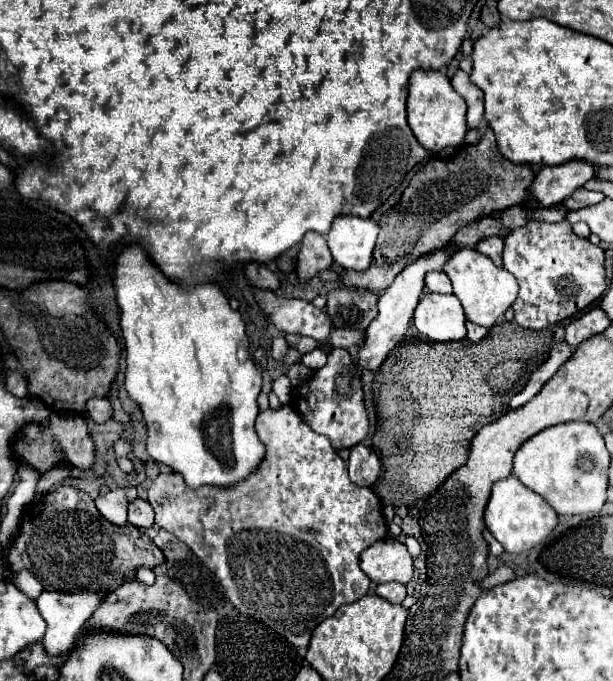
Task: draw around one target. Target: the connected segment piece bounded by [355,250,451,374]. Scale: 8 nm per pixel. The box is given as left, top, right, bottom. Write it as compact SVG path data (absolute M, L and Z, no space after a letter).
M437 250L433 254L427 254L427 256L421 256L417 262L405 266L395 282L383 292L383 296L379 298L377 302L377 308L379 308L379 314L377 318L369 324L367 332L365 332L365 340L357 352L357 360L355 360L355 368L357 372L375 372L383 360L387 358L387 354L399 344L399 340L403 338L403 334L407 332L407 326L409 326L409 320L413 318L413 312L415 312L415 306L421 298L421 292L423 292L423 276L431 270L443 270L443 264L447 262L447 258L451 256L451 252L445 252L445 250Z

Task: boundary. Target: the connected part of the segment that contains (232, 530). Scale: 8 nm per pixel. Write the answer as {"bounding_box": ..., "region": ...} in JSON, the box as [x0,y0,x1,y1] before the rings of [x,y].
{"bounding_box":[149,406,387,652],"region":[[[281,406],[279,410],[265,410],[265,412],[259,412],[257,420],[255,420],[255,430],[257,430],[257,436],[259,440],[263,440],[267,452],[265,452],[265,460],[259,464],[259,468],[255,472],[251,472],[245,480],[239,480],[237,484],[233,486],[201,486],[201,488],[187,488],[183,476],[179,476],[177,472],[161,472],[149,486],[149,504],[153,506],[155,510],[155,524],[159,524],[163,530],[171,532],[175,538],[179,538],[181,542],[185,542],[191,552],[217,576],[219,584],[223,586],[225,590],[225,596],[231,600],[231,604],[245,616],[255,616],[255,620],[263,620],[263,624],[267,624],[269,628],[273,628],[275,632],[279,632],[287,642],[291,642],[299,652],[305,652],[307,646],[309,646],[309,640],[311,640],[311,634],[313,630],[329,616],[335,614],[335,610],[343,604],[351,604],[351,602],[357,602],[359,598],[363,598],[369,590],[369,578],[367,574],[359,568],[359,554],[369,548],[371,544],[375,544],[377,540],[383,540],[387,536],[387,522],[383,518],[383,512],[381,512],[381,520],[379,520],[379,510],[381,510],[381,500],[375,496],[375,492],[371,488],[365,488],[365,486],[357,486],[357,484],[351,484],[349,476],[347,476],[347,470],[345,470],[345,462],[341,460],[341,456],[333,450],[331,442],[321,436],[321,434],[315,434],[303,420],[301,416],[287,408],[287,406]]]}

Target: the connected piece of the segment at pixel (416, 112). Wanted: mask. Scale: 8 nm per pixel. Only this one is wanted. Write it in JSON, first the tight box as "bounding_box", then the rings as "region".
{"bounding_box":[407,70,467,156],"region":[[[415,70],[409,80],[409,98],[407,98],[407,120],[421,146],[427,148],[431,156],[439,156],[447,146],[459,146],[465,142],[467,122],[465,122],[465,104],[459,94],[455,94],[449,78],[441,72]]]}

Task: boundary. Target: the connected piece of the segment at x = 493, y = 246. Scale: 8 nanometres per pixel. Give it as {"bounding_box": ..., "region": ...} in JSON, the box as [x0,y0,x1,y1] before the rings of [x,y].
{"bounding_box":[477,238,503,266],"region":[[[487,238],[487,240],[481,240],[477,244],[477,250],[485,256],[489,256],[497,266],[501,266],[501,254],[503,254],[503,240],[501,238]]]}

